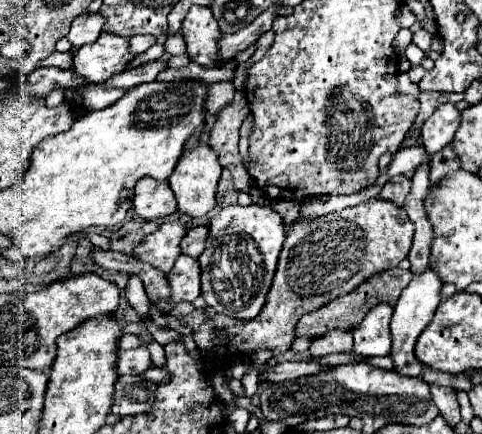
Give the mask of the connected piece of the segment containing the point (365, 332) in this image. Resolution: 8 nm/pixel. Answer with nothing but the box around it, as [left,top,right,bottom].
[354,303,392,355]

